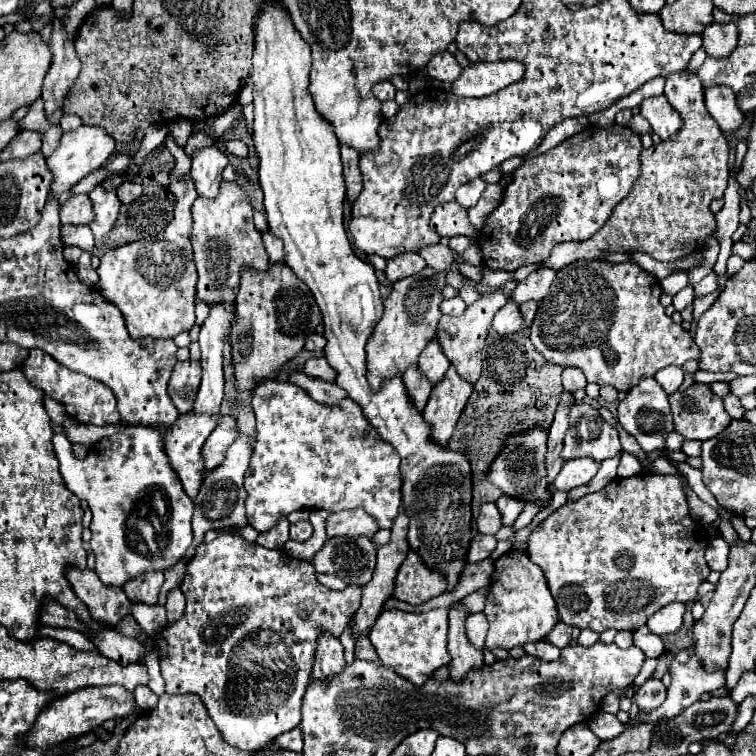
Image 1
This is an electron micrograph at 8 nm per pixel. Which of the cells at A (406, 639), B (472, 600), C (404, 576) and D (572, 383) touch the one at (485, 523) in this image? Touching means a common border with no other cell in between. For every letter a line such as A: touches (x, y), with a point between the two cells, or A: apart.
A: apart
B: apart
C: apart
D: apart

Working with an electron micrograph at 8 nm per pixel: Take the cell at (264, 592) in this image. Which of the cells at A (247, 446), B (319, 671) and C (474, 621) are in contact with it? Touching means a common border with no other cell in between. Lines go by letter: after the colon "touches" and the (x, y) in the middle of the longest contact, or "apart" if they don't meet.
A: touches (195, 549)
B: touches (316, 649)
C: apart

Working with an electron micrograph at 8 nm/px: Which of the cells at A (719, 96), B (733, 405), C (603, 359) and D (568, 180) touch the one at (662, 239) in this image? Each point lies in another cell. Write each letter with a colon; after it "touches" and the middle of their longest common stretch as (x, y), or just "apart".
A: touches (710, 113)
B: apart
C: touches (578, 260)
D: touches (607, 219)

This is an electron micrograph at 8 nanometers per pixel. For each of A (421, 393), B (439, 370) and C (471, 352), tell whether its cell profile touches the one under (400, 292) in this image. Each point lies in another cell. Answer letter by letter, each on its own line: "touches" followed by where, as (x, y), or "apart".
A: touches (408, 368)
B: touches (422, 351)
C: touches (437, 326)

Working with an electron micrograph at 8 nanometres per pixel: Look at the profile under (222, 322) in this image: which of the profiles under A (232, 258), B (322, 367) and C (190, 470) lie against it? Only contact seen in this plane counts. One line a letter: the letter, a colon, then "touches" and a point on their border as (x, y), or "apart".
A: touches (223, 307)
B: apart
C: touches (205, 412)

